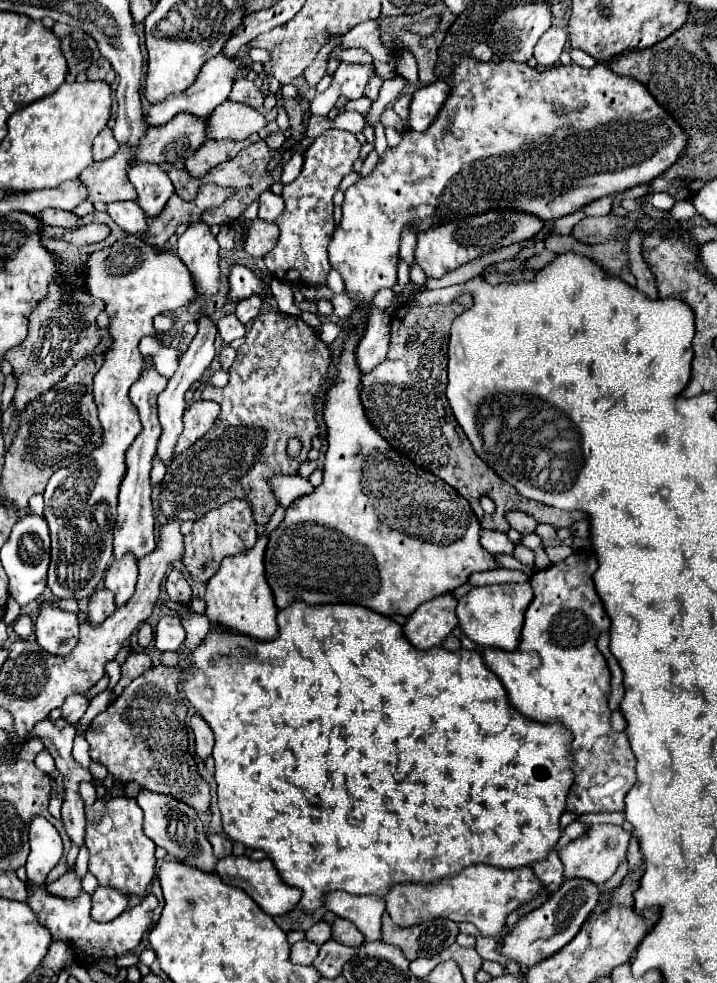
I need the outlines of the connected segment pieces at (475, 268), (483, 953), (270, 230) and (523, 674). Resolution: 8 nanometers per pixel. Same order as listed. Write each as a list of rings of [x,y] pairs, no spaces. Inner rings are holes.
[[[515,243],[507,247],[503,247],[496,252],[486,254],[473,260],[452,272],[445,274],[440,279],[426,279],[426,287],[428,289],[438,289],[438,287],[448,287],[456,284],[464,283],[483,273],[483,271],[491,264],[497,264],[501,261],[511,259],[514,255],[522,250],[520,243]]]
[[[482,935],[476,937],[476,949],[480,951],[480,957],[482,957],[482,959],[492,959],[492,961],[498,961],[500,965],[506,965],[506,957],[498,951],[496,945],[498,945],[496,939],[482,937]]]
[[[254,219],[250,225],[250,231],[248,231],[246,251],[250,253],[250,257],[262,259],[266,253],[270,253],[274,249],[274,245],[278,243],[278,237],[280,237],[280,229],[276,223],[266,223],[266,221]]]
[[[580,551],[572,553],[568,559],[568,565],[564,561],[550,565],[548,569],[536,571],[530,577],[530,585],[534,589],[534,599],[526,609],[526,621],[522,629],[522,643],[516,651],[498,651],[498,649],[486,649],[482,653],[486,665],[498,675],[498,679],[504,683],[504,689],[508,691],[510,703],[532,721],[542,723],[562,723],[572,733],[572,745],[570,745],[570,765],[574,769],[574,783],[568,793],[566,811],[584,815],[584,813],[614,813],[624,811],[624,795],[636,781],[636,757],[630,749],[628,735],[624,731],[614,731],[610,723],[610,709],[608,709],[608,697],[610,697],[610,669],[604,659],[604,655],[598,651],[596,641],[600,633],[610,629],[610,617],[602,605],[602,599],[596,593],[592,575],[598,569],[598,559],[592,551]],[[612,777],[624,777],[626,785],[622,787],[622,793],[614,793],[610,797],[590,799],[588,789],[598,783],[606,783]]]

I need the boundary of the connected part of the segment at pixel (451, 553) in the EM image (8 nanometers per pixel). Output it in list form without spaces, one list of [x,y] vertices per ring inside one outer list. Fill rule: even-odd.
[[[360,325],[356,333],[346,339],[336,385],[326,395],[324,421],[328,427],[328,451],[324,481],[308,497],[294,501],[286,509],[284,521],[270,533],[264,565],[278,609],[302,599],[308,605],[362,603],[386,617],[408,617],[418,605],[464,585],[472,573],[498,567],[496,557],[480,545],[480,521],[470,509],[470,503],[436,475],[390,449],[386,439],[378,437],[376,429],[366,421],[358,391],[362,373],[354,359],[362,331],[364,327]]]

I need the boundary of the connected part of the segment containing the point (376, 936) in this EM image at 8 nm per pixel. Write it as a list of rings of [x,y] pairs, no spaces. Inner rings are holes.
[[[330,893],[326,895],[326,909],[334,911],[338,917],[350,919],[366,937],[366,941],[380,941],[380,917],[386,911],[386,901],[374,895],[350,895],[350,893]]]

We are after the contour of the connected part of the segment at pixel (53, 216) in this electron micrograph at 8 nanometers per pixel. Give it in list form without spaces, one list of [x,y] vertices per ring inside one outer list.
[[[44,209],[40,213],[40,217],[42,217],[44,225],[58,225],[58,227],[66,227],[66,229],[76,227],[80,221],[78,215],[74,215],[72,211],[62,211],[62,209]]]

